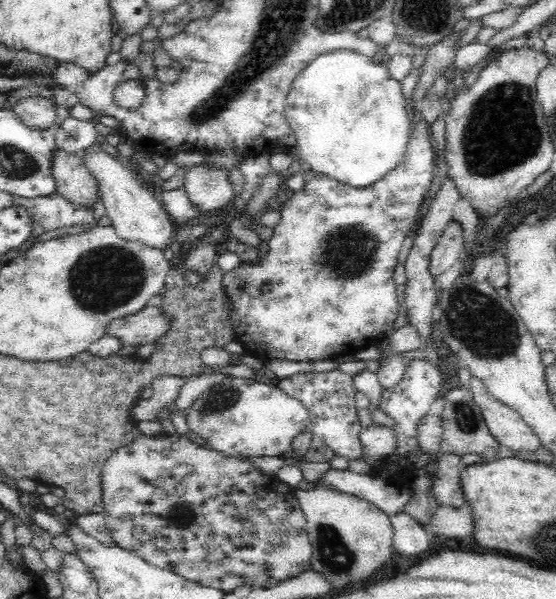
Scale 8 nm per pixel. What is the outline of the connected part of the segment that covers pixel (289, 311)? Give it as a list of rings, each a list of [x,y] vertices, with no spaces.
[[[463,32],[451,33],[439,43],[429,47],[419,79],[415,81],[411,95],[411,135],[403,161],[379,181],[363,188],[354,188],[329,176],[307,168],[305,187],[296,191],[291,201],[281,209],[281,223],[269,241],[269,255],[261,265],[243,263],[241,267],[225,272],[222,286],[227,291],[226,314],[233,324],[235,340],[255,358],[286,359],[293,362],[314,362],[322,358],[347,359],[357,349],[365,347],[369,339],[375,339],[381,331],[387,331],[397,319],[398,294],[392,280],[398,256],[415,222],[415,217],[425,193],[431,187],[435,142],[431,137],[431,125],[420,113],[422,99],[434,91],[435,81],[448,67],[453,66],[455,52]]]

